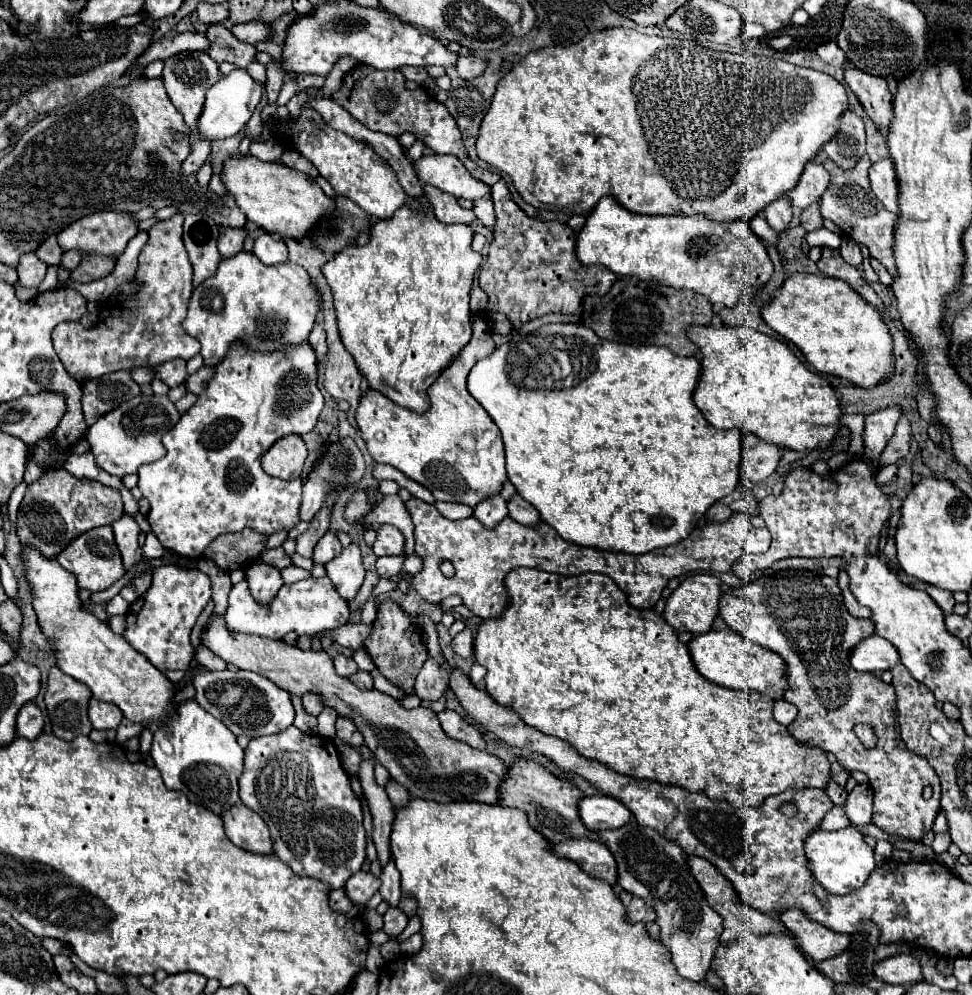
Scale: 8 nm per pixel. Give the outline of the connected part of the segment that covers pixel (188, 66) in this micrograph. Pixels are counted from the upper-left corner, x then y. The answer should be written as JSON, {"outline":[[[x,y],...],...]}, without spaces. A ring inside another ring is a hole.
{"outline":[[[181,51],[181,53],[175,53],[175,55],[165,59],[161,77],[163,77],[163,85],[165,85],[165,91],[167,91],[169,99],[173,101],[173,105],[185,117],[185,123],[189,125],[189,129],[195,131],[199,115],[203,111],[205,93],[211,85],[215,85],[215,81],[219,81],[217,63],[205,51]]]}

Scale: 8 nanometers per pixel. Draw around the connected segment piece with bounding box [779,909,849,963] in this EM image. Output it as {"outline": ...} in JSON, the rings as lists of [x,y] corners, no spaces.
{"outline":[[[787,909],[779,915],[779,919],[793,933],[803,955],[813,957],[815,963],[843,953],[849,945],[849,935],[831,931],[825,925],[811,921],[799,909]]]}

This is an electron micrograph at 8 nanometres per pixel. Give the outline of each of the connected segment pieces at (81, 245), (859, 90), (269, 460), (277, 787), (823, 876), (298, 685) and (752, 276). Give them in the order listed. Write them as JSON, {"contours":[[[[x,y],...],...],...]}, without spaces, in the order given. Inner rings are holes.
{"contours":[[[[103,211],[75,221],[57,235],[57,241],[65,251],[83,249],[85,253],[119,257],[127,247],[127,241],[135,235],[137,225],[131,215]]],[[[845,65],[845,83],[857,95],[871,121],[885,133],[893,119],[893,97],[887,81],[859,73],[859,69],[855,69],[853,65]]],[[[291,433],[275,441],[271,449],[263,455],[263,471],[277,479],[299,479],[303,471],[303,463],[307,457],[305,443],[299,435]]],[[[295,725],[275,735],[253,737],[245,749],[239,789],[241,801],[249,809],[259,813],[267,823],[273,837],[273,851],[297,875],[315,877],[329,883],[333,889],[339,889],[355,871],[361,869],[365,861],[365,829],[361,803],[349,787],[349,777],[339,761],[339,751],[331,739],[303,733]]],[[[851,827],[839,831],[813,831],[805,841],[805,857],[813,879],[833,895],[849,895],[859,889],[877,867],[875,853],[865,845],[863,835]]],[[[211,615],[201,631],[201,643],[211,649],[217,657],[239,669],[253,671],[291,695],[303,697],[315,693],[321,697],[325,707],[337,711],[339,717],[349,719],[357,731],[365,737],[365,745],[373,751],[375,759],[391,773],[395,781],[409,789],[413,797],[453,803],[453,801],[479,801],[497,803],[499,785],[505,775],[505,763],[485,751],[475,751],[461,741],[451,741],[429,707],[405,709],[397,699],[371,689],[361,691],[349,679],[339,677],[333,669],[333,661],[325,651],[303,651],[289,647],[283,641],[271,641],[259,635],[235,633],[225,625],[223,615]]],[[[603,197],[599,205],[587,215],[585,227],[577,233],[577,257],[583,265],[603,265],[619,277],[649,279],[677,291],[689,289],[705,295],[711,303],[735,307],[741,299],[751,301],[755,293],[771,279],[773,263],[767,255],[765,243],[751,231],[747,221],[717,223],[703,215],[635,215],[623,209],[615,199]]]]}

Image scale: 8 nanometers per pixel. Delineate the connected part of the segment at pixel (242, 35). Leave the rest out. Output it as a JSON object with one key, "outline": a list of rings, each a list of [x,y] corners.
{"outline":[[[251,21],[251,23],[239,23],[231,27],[231,33],[243,41],[243,43],[265,43],[271,39],[271,25],[269,23],[259,23],[259,21]]]}

